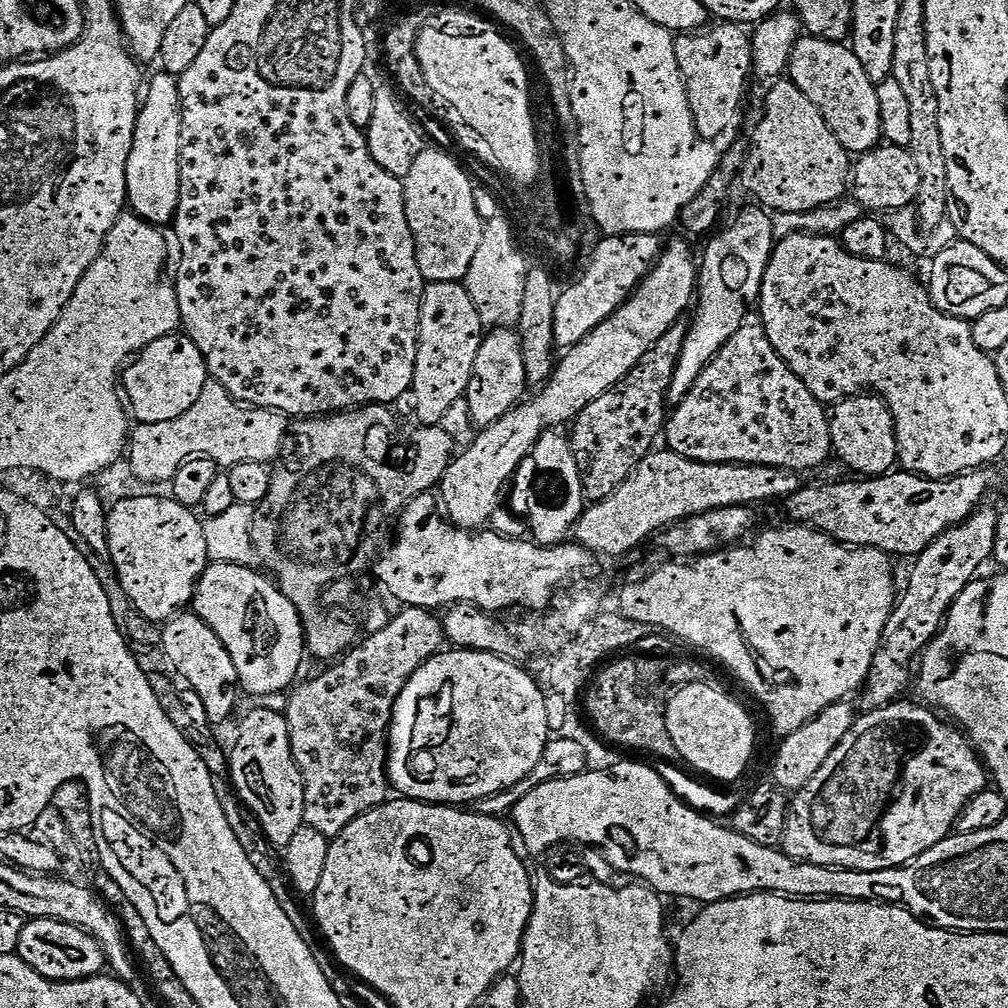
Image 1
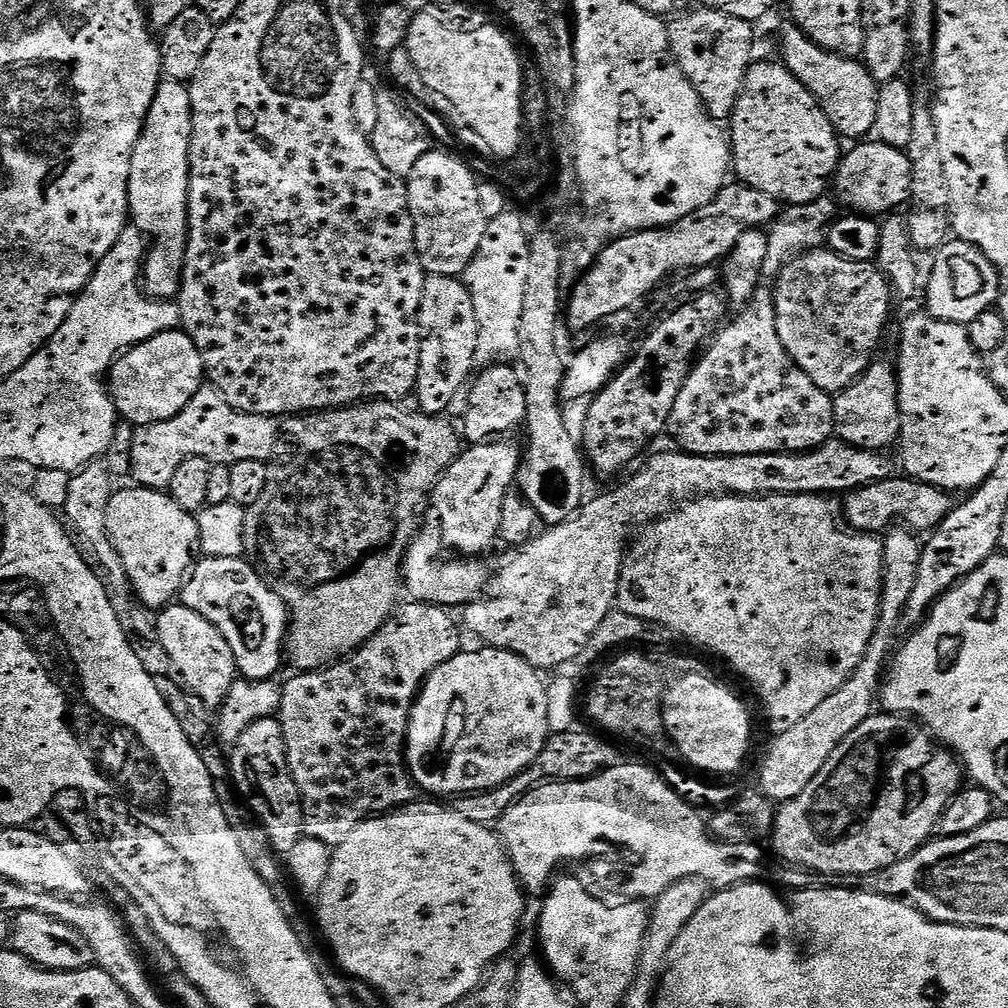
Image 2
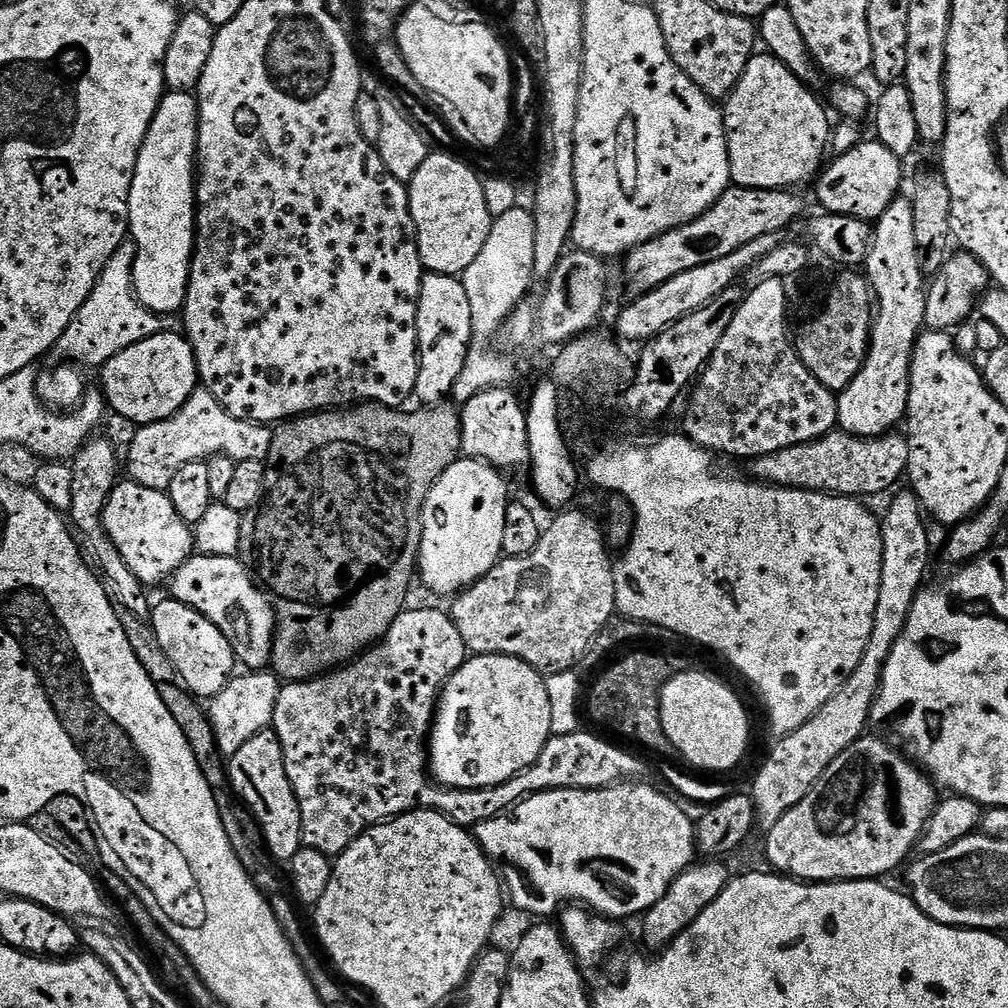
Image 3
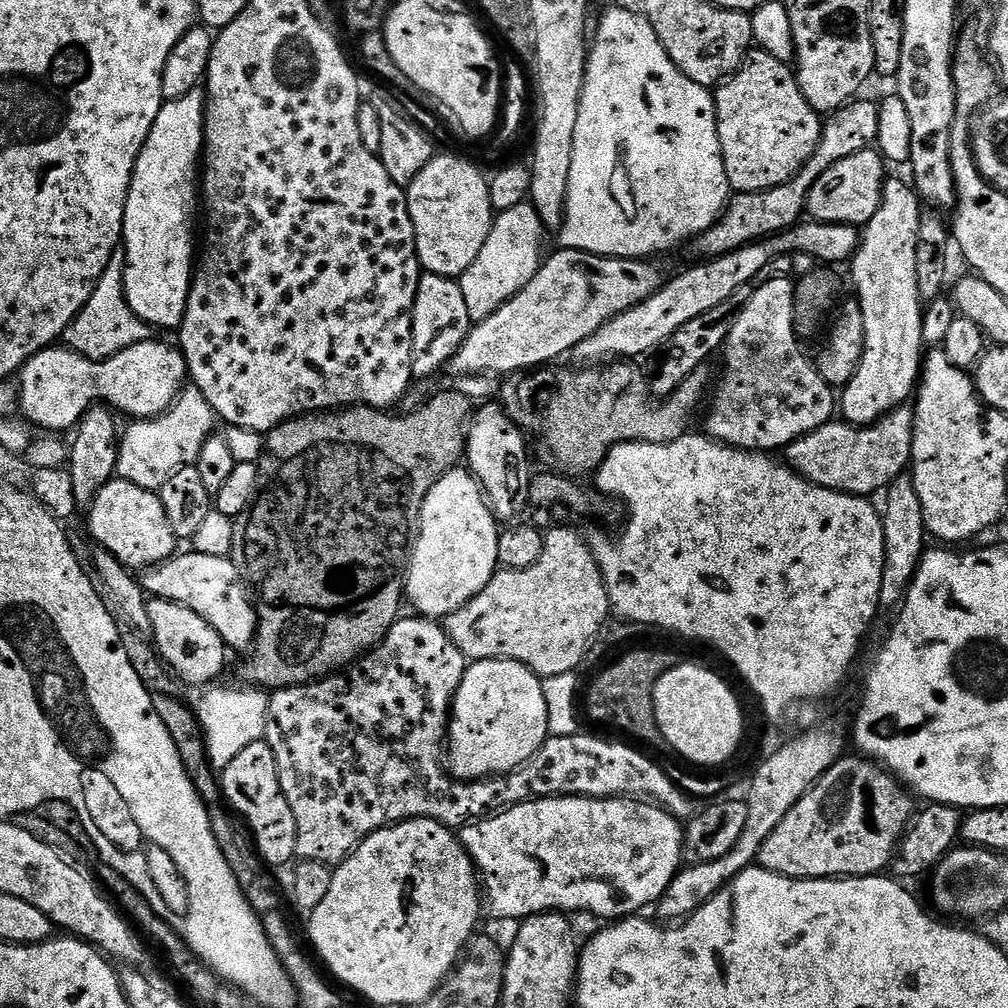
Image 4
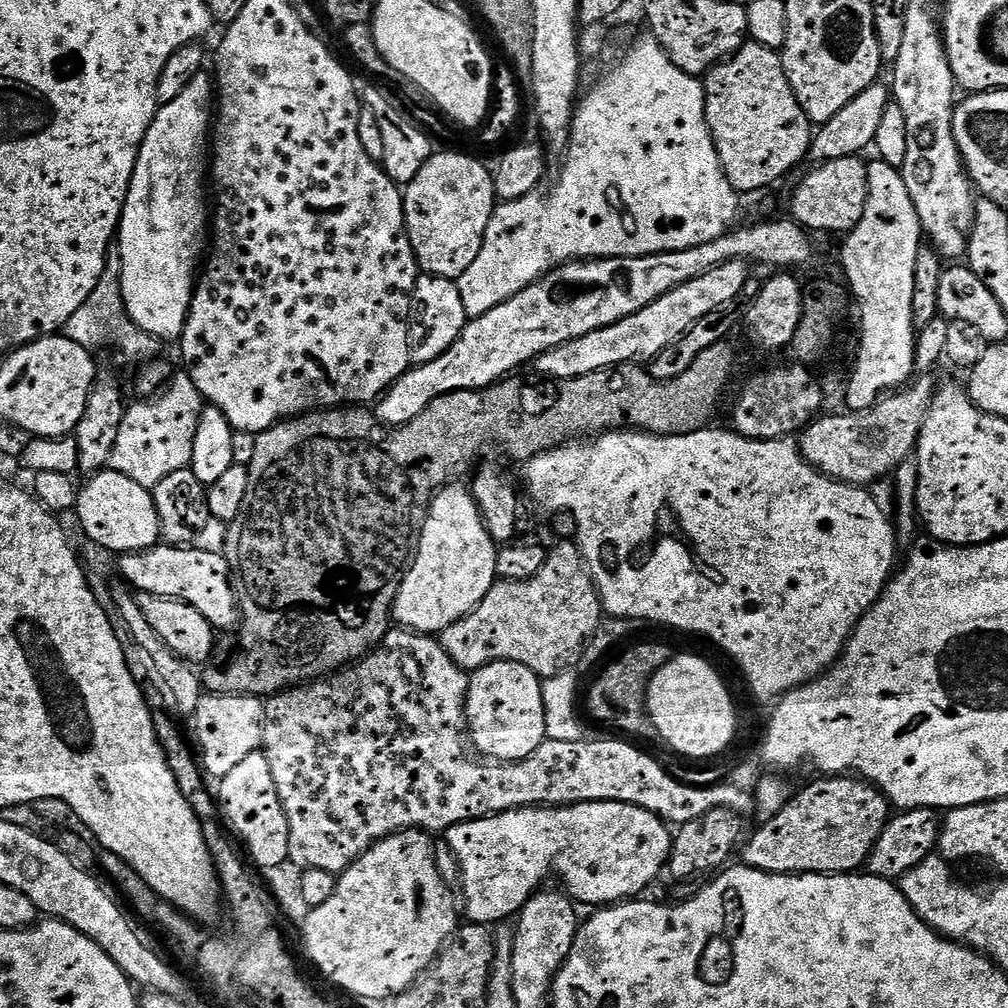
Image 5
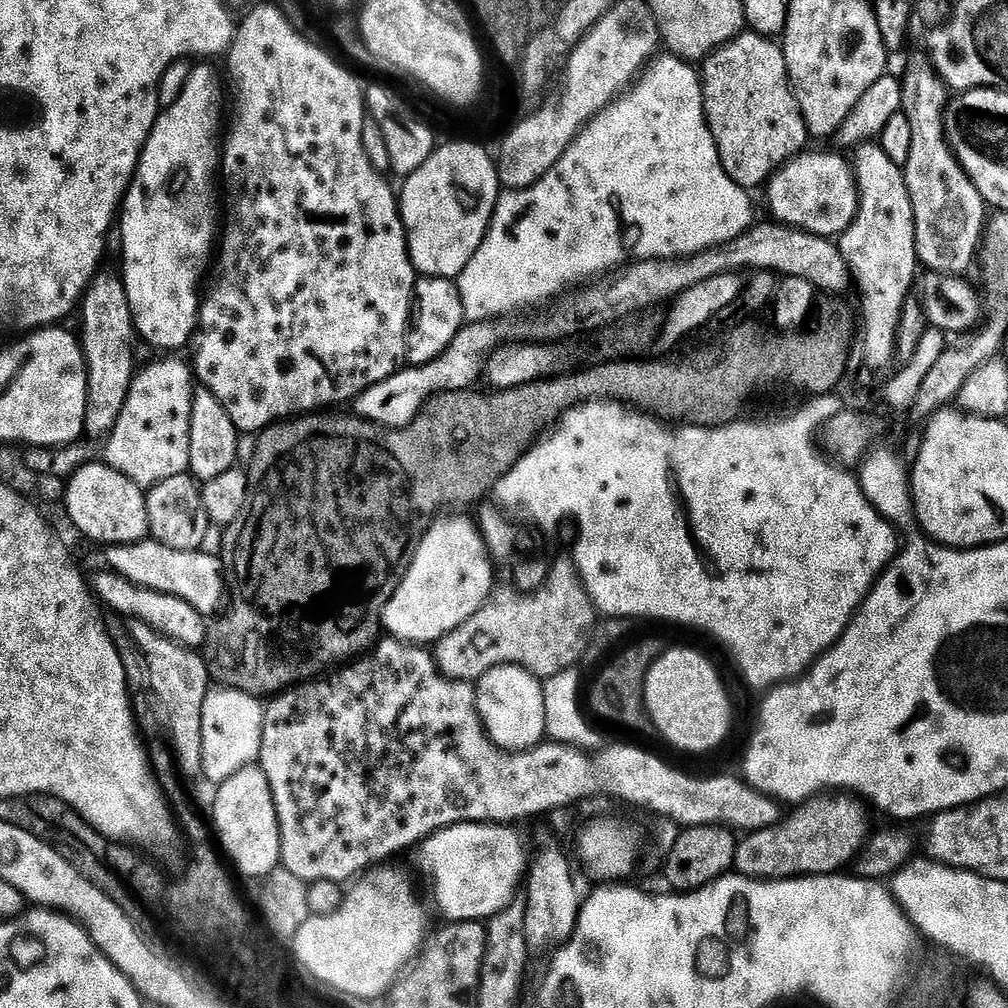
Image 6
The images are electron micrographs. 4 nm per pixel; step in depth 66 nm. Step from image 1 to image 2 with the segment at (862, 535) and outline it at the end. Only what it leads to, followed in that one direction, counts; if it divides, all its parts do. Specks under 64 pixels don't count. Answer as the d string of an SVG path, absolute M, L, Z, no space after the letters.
M889 478L877 484L871 484L865 488L860 488L857 492L849 492L843 497L845 516L843 516L843 519L846 521L849 529L869 534L880 534L893 527L897 522L903 522L917 534L928 534L939 526L952 512L954 507L953 497L945 492L944 489L935 488L929 484L921 484L919 480L911 478L903 478L904 480L896 479Z

